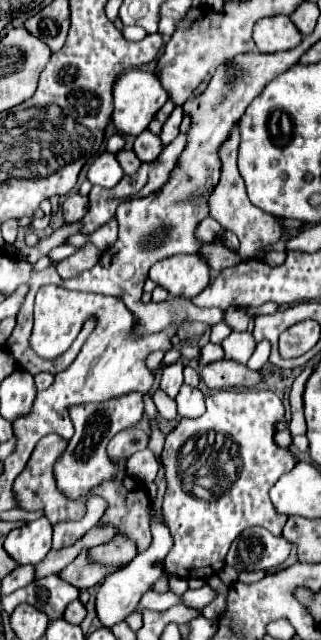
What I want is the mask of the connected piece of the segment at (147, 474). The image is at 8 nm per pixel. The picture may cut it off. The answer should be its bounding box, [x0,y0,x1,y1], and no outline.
[127,448,159,484]

